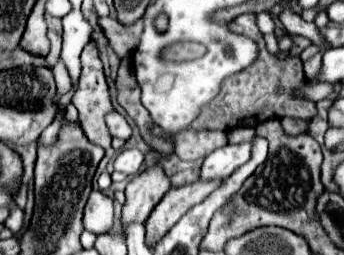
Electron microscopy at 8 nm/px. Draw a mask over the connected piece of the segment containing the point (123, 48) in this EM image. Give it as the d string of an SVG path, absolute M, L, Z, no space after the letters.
M100 17L98 25L102 27L102 31L108 39L108 45L114 49L114 53L120 59L130 55L136 49L138 41L140 41L140 33L142 33L142 21L126 27L126 25L120 25L116 19Z

